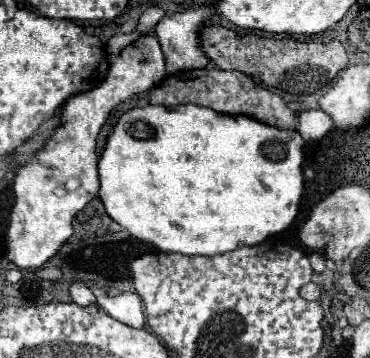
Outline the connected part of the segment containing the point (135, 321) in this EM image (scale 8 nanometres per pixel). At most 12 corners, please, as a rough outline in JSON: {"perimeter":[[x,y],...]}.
{"perimeter":[[124,292],[98,300],[112,318],[144,328],[138,294]]}

